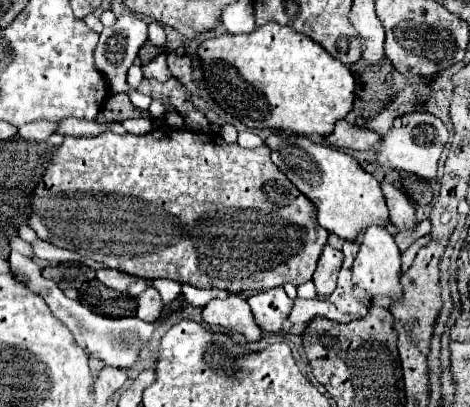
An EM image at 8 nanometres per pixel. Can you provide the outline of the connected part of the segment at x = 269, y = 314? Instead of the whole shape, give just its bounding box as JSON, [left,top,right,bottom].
[248,286,292,332]

